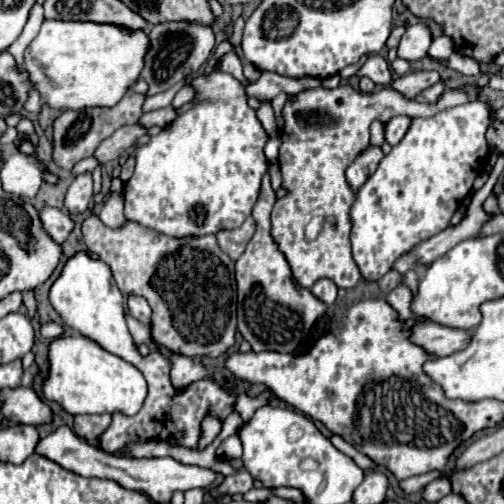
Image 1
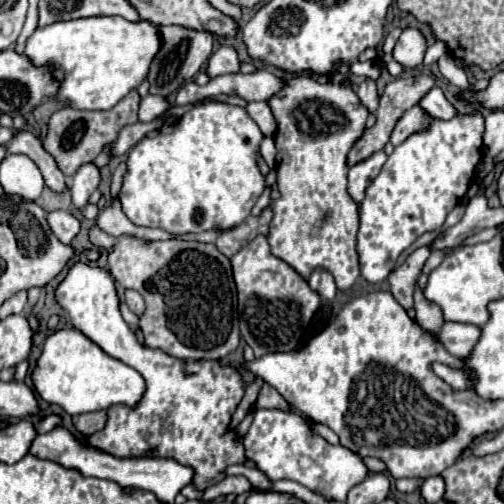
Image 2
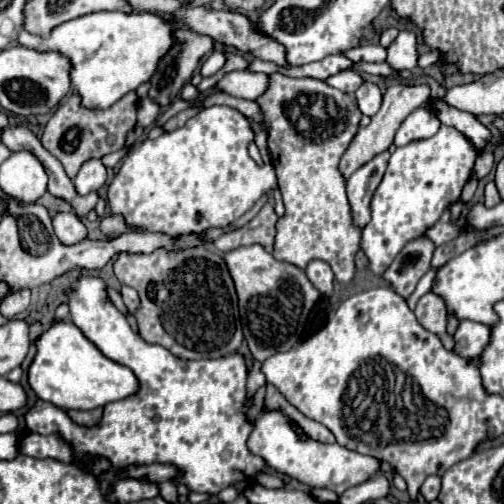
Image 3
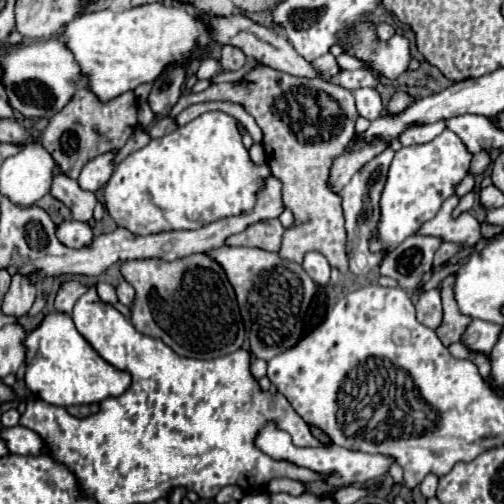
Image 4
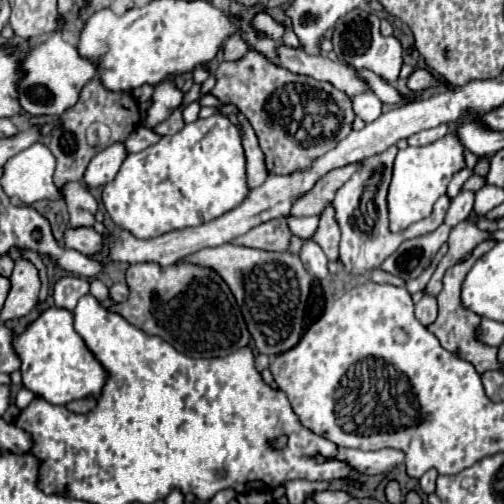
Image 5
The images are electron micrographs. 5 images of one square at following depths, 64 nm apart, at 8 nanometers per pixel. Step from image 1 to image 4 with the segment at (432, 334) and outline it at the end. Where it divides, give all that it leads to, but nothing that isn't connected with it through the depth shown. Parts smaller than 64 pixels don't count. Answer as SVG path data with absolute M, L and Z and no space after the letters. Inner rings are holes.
M474 320L466 334L462 336L464 346L468 346L470 350L476 352L490 352L496 344L496 336L500 336L500 328L498 324L488 324L486 320Z

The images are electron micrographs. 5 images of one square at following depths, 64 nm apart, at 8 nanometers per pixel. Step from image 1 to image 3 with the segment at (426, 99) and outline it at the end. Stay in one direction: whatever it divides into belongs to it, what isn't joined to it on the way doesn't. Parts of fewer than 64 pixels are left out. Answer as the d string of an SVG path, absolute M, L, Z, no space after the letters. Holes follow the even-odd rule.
M440 102L436 106L436 116L440 118L442 124L448 124L448 126L456 128L458 132L464 132L464 136L468 136L468 140L472 140L472 146L476 150L484 150L484 146L492 140L490 128L486 128L476 116L472 116L468 112L448 108L446 104Z

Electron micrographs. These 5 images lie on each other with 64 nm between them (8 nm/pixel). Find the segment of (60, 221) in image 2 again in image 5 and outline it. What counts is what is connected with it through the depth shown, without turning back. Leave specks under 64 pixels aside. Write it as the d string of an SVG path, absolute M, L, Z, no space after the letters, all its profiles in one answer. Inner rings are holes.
M68 228L64 234L64 244L68 248L84 252L86 256L96 256L96 252L100 252L100 240L104 238L94 228Z

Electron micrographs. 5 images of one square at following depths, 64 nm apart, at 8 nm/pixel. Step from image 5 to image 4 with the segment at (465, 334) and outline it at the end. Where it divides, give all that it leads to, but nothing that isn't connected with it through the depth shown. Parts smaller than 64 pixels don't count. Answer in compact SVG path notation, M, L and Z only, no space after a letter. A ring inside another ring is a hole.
M452 274L444 278L440 294L442 294L444 318L442 318L442 324L436 328L436 334L440 336L440 340L442 340L444 346L450 346L454 342L460 342L460 336L464 334L464 328L468 328L468 324L472 322L472 318L464 316L456 308L456 300L452 296Z

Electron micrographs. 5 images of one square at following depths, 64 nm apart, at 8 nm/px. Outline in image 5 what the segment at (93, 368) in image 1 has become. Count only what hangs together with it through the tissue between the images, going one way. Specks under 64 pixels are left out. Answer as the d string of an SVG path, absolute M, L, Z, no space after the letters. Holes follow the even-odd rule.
M52 306L44 310L34 322L26 326L22 334L14 336L14 352L22 362L20 372L24 388L52 404L68 404L70 400L84 398L88 394L98 398L106 382L104 368L74 330L74 316L66 308Z

